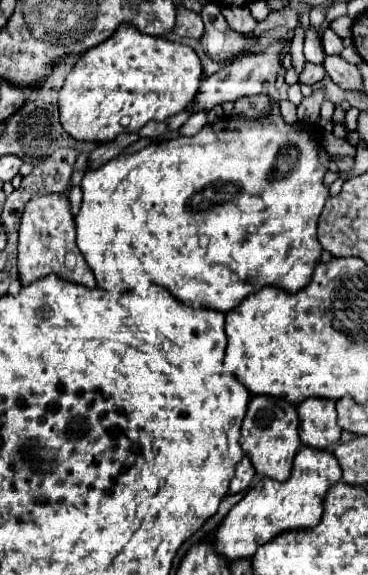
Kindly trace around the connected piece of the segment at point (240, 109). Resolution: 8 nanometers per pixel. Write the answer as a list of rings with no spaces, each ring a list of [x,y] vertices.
[[[256,95],[256,97],[240,97],[240,101],[236,101],[236,115],[242,117],[262,117],[270,107],[270,99],[266,95]]]

